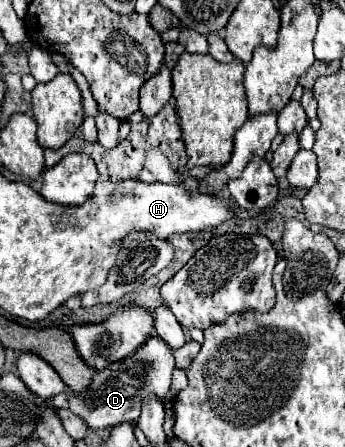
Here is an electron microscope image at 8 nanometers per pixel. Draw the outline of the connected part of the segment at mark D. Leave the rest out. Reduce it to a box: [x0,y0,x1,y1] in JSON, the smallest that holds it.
[67,336,175,430]

